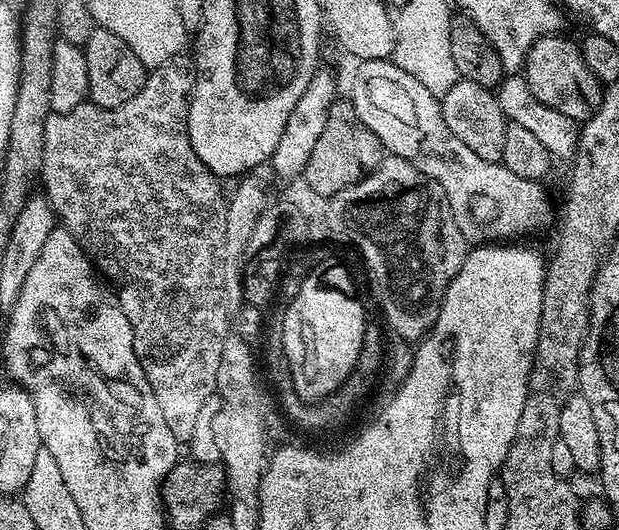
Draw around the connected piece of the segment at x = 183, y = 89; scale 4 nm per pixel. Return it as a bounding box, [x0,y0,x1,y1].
[39,52,230,443]

